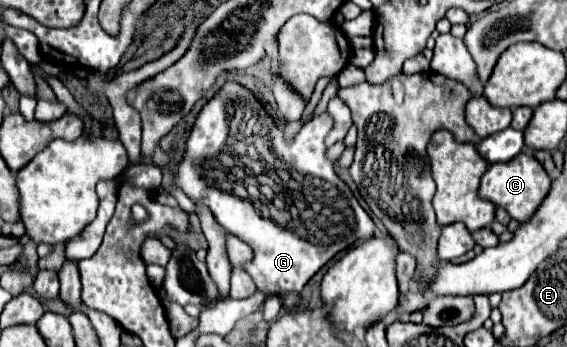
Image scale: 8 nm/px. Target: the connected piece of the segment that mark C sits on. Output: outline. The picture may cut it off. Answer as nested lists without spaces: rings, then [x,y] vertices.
[[[525,152],[521,156],[515,156],[509,162],[491,164],[487,168],[487,172],[483,174],[479,194],[481,194],[481,198],[491,200],[495,206],[503,206],[511,214],[511,218],[515,218],[519,222],[527,222],[537,212],[541,202],[547,198],[549,188],[551,188],[551,180],[549,180],[545,168],[537,162],[537,158],[533,154]]]

